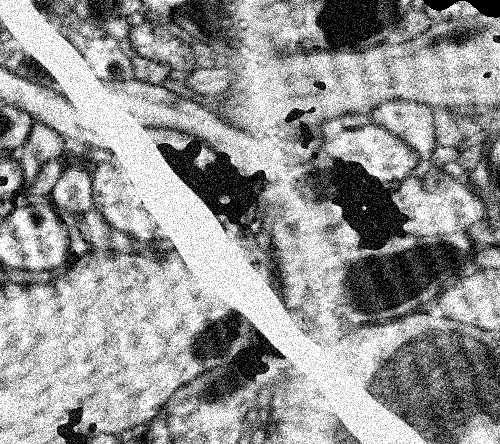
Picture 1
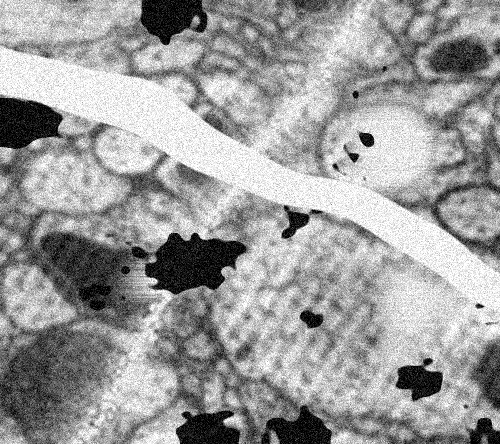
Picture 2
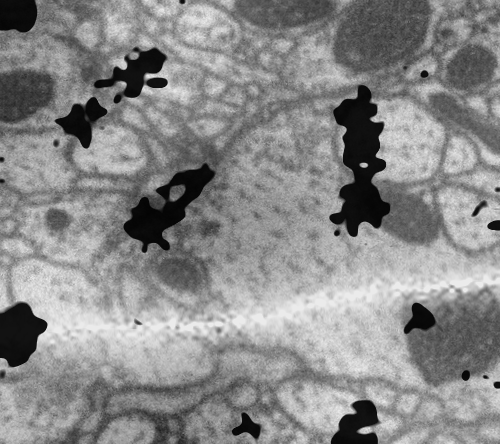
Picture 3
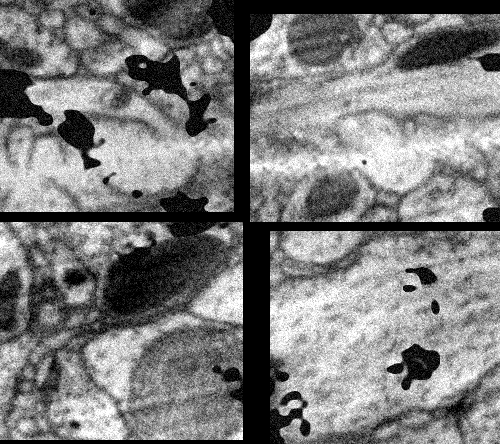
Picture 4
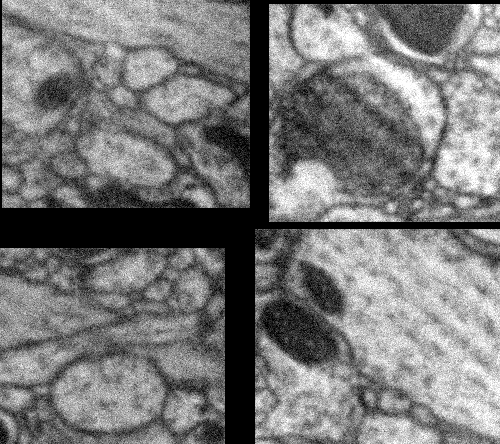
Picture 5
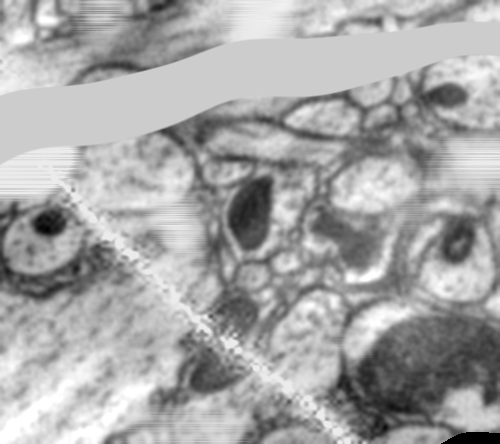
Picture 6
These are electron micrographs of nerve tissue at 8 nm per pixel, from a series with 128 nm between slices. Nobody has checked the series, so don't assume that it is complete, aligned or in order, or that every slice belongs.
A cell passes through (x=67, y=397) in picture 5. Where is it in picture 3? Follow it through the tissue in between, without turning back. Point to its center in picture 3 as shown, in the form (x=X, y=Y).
(x=388, y=138)

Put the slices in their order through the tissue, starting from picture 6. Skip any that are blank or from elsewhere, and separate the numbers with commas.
6, 5, 1, 4, 2, 3

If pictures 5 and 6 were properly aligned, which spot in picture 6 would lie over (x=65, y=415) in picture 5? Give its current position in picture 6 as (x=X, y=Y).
(x=179, y=190)

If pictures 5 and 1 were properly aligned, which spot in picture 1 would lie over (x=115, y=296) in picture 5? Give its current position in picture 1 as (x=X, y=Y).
(x=182, y=78)

